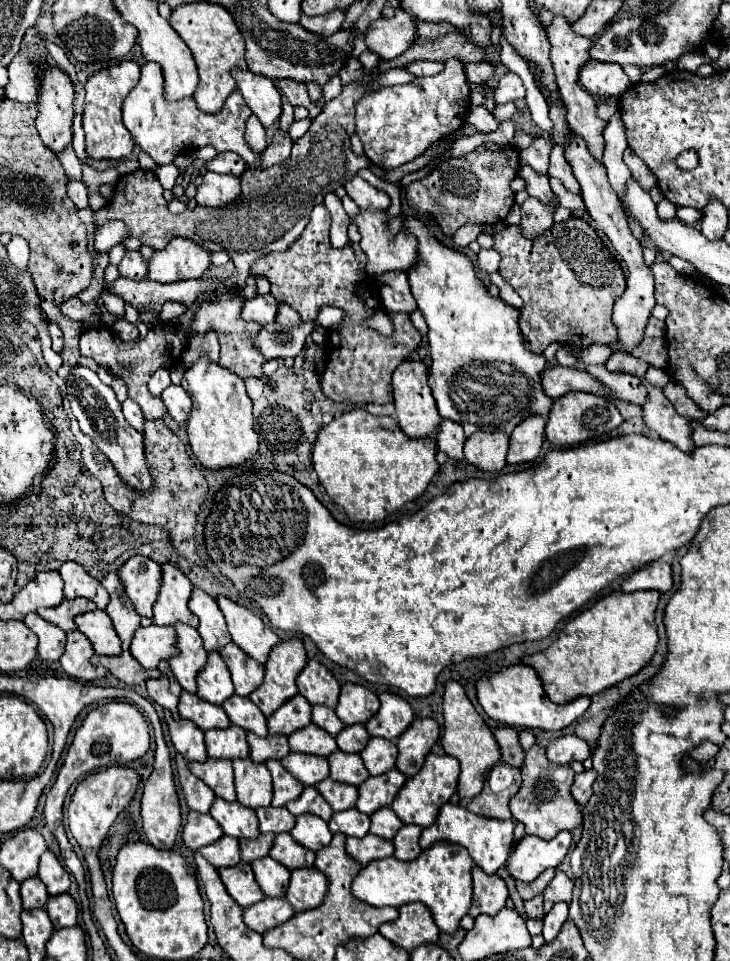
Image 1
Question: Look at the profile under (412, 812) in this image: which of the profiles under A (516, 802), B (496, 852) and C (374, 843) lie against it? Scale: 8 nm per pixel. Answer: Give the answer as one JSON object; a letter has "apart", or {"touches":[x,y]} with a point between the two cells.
{"A":"apart","B":{"touches":[437,815]},"C":"apart"}

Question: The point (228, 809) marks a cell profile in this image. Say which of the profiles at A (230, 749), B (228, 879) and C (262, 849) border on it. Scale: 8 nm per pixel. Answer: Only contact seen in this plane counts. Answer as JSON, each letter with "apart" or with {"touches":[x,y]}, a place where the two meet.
{"A":"apart","B":"apart","C":{"touches":[250,838]}}

